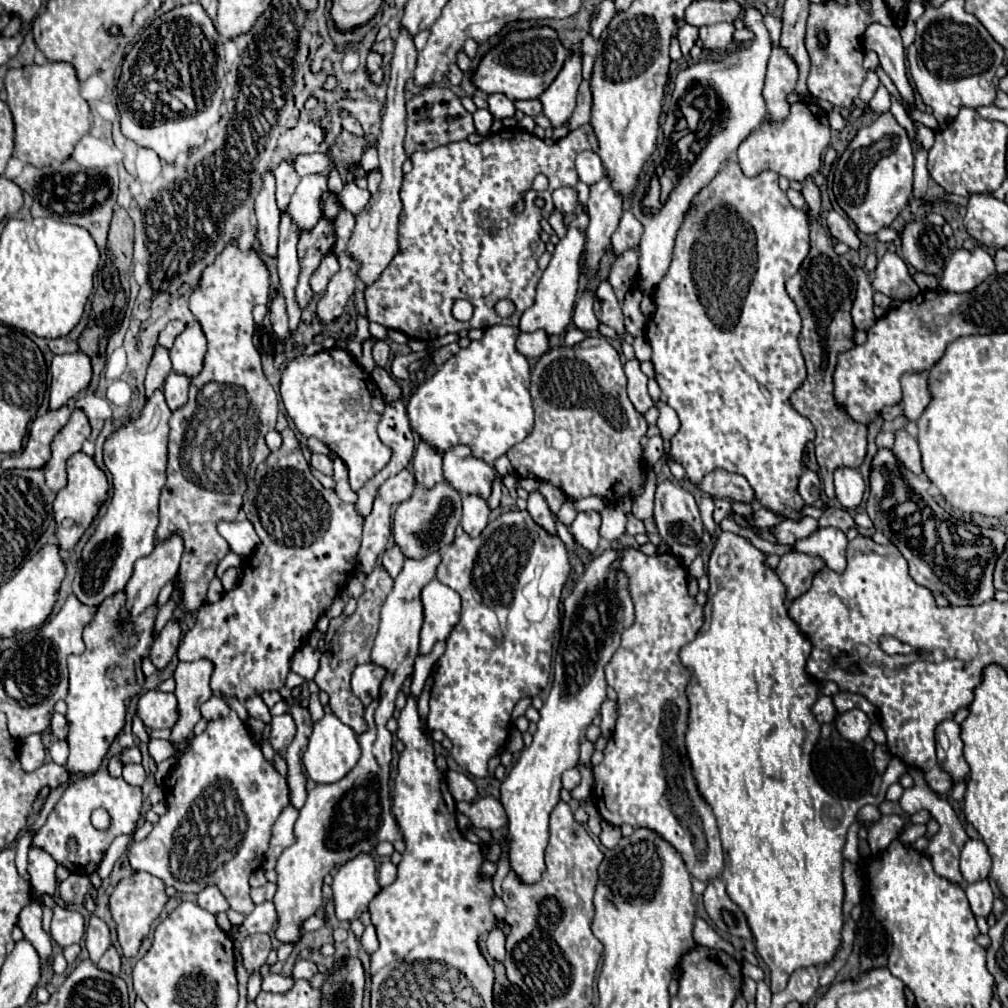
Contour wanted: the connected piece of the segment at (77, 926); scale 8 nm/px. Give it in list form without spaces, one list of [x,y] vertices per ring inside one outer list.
[[[45,894],[42,896],[43,904],[53,910],[53,922],[51,922],[51,938],[61,946],[75,944],[85,934],[85,918],[83,914],[75,910],[67,910],[59,906],[53,897]]]

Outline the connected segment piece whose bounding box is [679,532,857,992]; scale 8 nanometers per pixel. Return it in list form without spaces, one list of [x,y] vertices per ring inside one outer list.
[[[721,534],[715,542],[715,550],[711,554],[709,566],[709,600],[705,604],[705,624],[697,632],[695,640],[689,642],[681,650],[681,662],[691,670],[691,680],[687,686],[687,696],[691,702],[691,712],[689,712],[689,730],[687,730],[687,754],[693,766],[693,776],[697,780],[699,792],[703,798],[709,802],[713,808],[713,814],[717,816],[717,824],[721,830],[721,841],[724,851],[724,870],[721,874],[722,880],[726,884],[726,891],[729,898],[739,906],[739,910],[745,914],[747,924],[753,932],[755,938],[755,948],[757,954],[763,958],[763,962],[771,970],[771,990],[779,992],[787,986],[789,976],[799,970],[799,968],[821,968],[827,966],[835,960],[835,954],[841,950],[841,930],[843,930],[843,846],[845,846],[845,836],[847,828],[855,822],[857,816],[857,806],[855,810],[845,810],[833,804],[833,798],[821,788],[817,782],[813,770],[811,770],[811,750],[817,744],[819,738],[819,722],[811,714],[811,706],[817,700],[817,682],[805,672],[805,662],[807,654],[811,654],[811,642],[809,638],[799,632],[799,626],[789,618],[787,608],[785,608],[785,588],[781,580],[775,576],[775,570],[767,568],[765,564],[765,554],[757,550],[751,542],[747,542],[741,536],[735,534]]]

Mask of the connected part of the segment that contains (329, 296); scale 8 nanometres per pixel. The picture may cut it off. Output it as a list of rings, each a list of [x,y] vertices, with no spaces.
[[[341,252],[337,254],[339,258],[339,272],[329,280],[329,286],[325,290],[325,294],[321,296],[321,300],[317,302],[317,318],[321,322],[333,322],[337,320],[343,310],[345,310],[345,304],[347,300],[353,296],[353,290],[357,286],[357,270],[359,270],[359,264],[355,260],[351,260],[347,256],[347,252]]]

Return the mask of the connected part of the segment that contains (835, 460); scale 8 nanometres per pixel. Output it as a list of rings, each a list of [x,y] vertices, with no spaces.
[[[817,218],[811,222],[811,252],[803,260],[799,272],[787,282],[787,292],[791,300],[797,304],[799,314],[803,318],[803,328],[799,334],[799,346],[807,366],[807,380],[795,394],[791,402],[795,410],[811,420],[817,430],[815,438],[815,456],[819,464],[819,474],[825,486],[825,494],[829,498],[833,492],[833,470],[841,466],[859,468],[867,454],[867,426],[851,420],[843,408],[837,406],[833,396],[833,372],[837,364],[839,352],[851,350],[853,342],[853,322],[851,322],[851,304],[855,298],[857,280],[853,266],[845,256],[835,254],[831,244],[831,234],[827,226]]]

